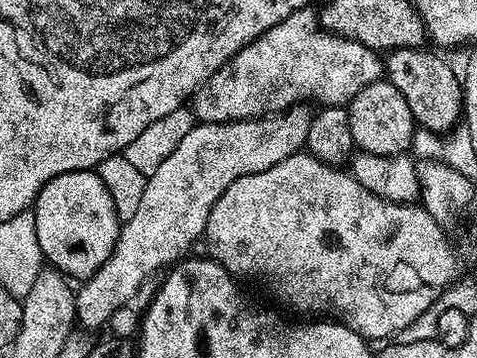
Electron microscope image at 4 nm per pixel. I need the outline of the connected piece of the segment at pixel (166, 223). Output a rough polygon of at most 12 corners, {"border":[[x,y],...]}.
{"border":[[312,115],[195,123],[77,289],[100,327],[203,239],[236,178],[303,151]]}

